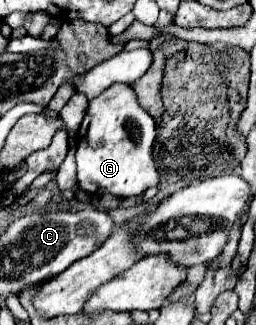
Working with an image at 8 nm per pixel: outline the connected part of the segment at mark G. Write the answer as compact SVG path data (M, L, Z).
M116 83L90 101L86 117L82 121L76 163L78 163L78 187L90 195L110 193L116 197L134 197L148 187L158 185L158 171L152 159L152 143L156 137L154 119L138 105L134 91Z

